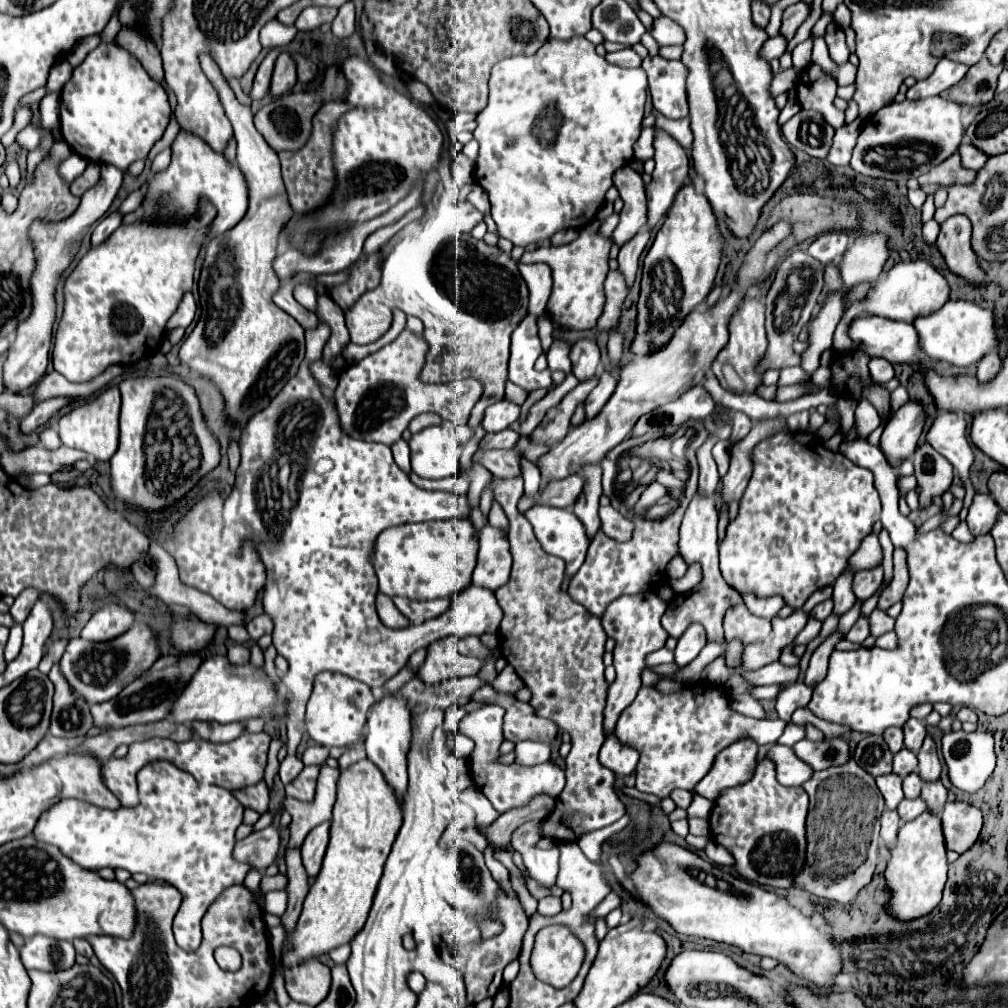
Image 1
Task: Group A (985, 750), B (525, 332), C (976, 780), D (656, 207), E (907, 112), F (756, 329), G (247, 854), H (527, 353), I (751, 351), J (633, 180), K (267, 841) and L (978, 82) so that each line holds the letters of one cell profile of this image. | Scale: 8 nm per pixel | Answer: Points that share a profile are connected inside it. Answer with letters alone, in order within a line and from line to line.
A C
B H
D
E
F I
G K
J
L

